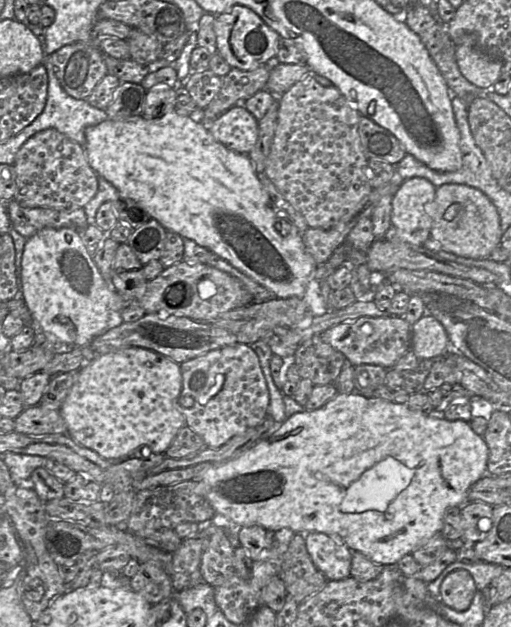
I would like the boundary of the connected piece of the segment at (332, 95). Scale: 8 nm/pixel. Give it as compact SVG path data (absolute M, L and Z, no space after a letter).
M306 75L277 99L277 125L264 172L279 193L302 214L309 227L329 229L347 214L354 214L356 206L373 189L368 159L363 153L358 132L361 114L338 88L324 87L312 75Z

